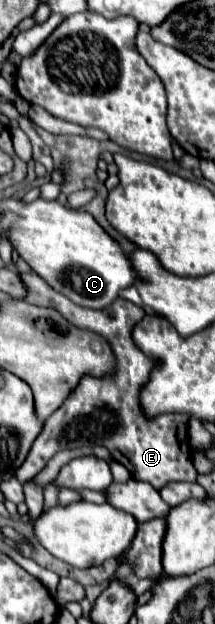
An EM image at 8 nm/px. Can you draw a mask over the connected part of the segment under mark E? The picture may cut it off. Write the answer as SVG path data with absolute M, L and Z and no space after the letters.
M34 272L22 274L22 280L30 288L26 302L46 308L56 308L74 326L102 334L110 342L118 360L116 360L116 376L108 376L108 378L84 376L78 388L64 402L64 406L46 420L44 430L36 438L26 462L16 470L18 482L24 484L32 480L58 450L76 448L76 446L94 446L94 444L106 446L112 452L114 460L130 470L130 476L134 480L150 482L156 490L176 480L196 482L198 472L192 464L192 448L188 440L190 416L168 412L156 418L148 418L140 406L140 390L150 380L150 372L156 366L156 362L150 360L132 340L132 330L144 318L144 310L122 298L114 300L112 306L102 310L80 308L78 304L72 304L68 298L52 290Z

